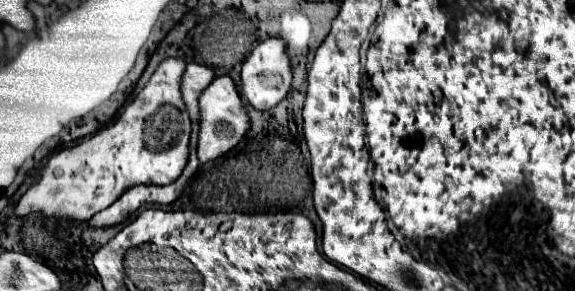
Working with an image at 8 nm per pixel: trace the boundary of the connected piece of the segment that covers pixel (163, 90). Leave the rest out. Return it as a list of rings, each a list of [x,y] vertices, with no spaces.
[[[164,59],[148,85],[114,123],[49,157],[40,181],[22,195],[16,213],[44,211],[48,217],[88,221],[100,209],[112,205],[114,197],[130,185],[168,185],[168,181],[174,181],[186,165],[192,129],[180,97],[184,67],[182,59]]]

